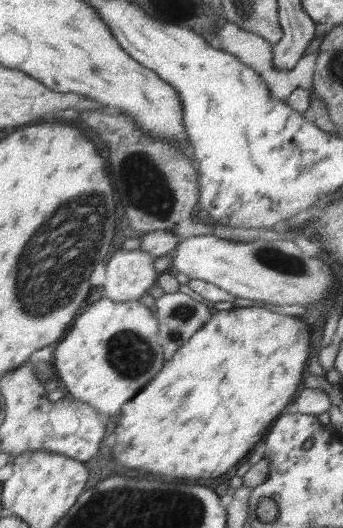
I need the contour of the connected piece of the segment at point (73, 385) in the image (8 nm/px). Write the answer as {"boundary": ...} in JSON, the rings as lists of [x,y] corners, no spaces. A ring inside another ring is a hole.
{"boundary":[[[101,296],[99,300],[91,300],[83,310],[87,312],[75,318],[55,348],[51,362],[55,360],[55,370],[68,397],[86,402],[101,414],[115,414],[163,368],[166,358],[158,338],[158,320],[151,309],[138,300],[121,302]]]}

